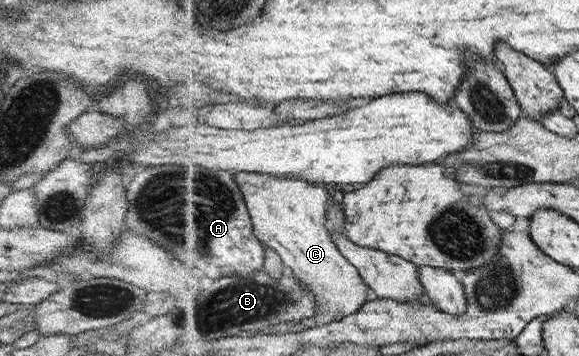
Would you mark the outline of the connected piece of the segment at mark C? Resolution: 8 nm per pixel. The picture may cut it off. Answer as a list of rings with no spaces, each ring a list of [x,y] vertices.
[[[239,172],[235,177],[249,199],[249,209],[254,221],[254,231],[261,242],[275,249],[281,255],[286,267],[295,271],[302,284],[313,290],[318,297],[320,313],[317,318],[322,321],[337,321],[356,314],[369,301],[369,285],[364,280],[360,268],[341,251],[328,227],[328,211],[333,197],[322,184],[314,184],[303,178],[279,177],[267,173]]]

